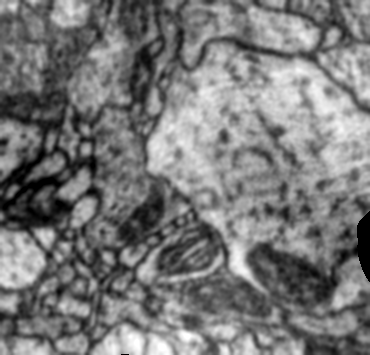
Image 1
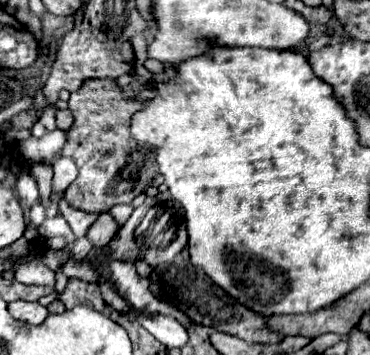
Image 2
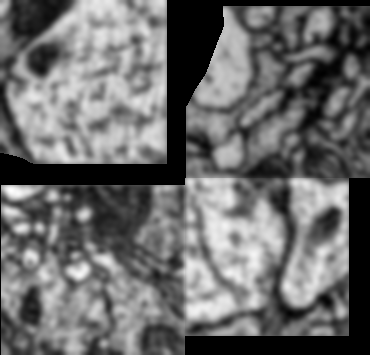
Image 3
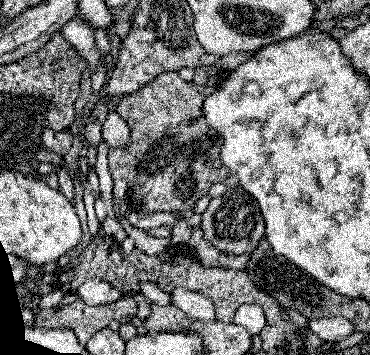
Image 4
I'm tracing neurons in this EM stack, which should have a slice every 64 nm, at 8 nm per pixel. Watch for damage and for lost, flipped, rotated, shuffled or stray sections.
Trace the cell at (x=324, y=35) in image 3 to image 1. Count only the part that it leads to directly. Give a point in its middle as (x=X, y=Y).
(x=70, y=306)

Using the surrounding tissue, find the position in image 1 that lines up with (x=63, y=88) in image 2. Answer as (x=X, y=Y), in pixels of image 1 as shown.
(x=87, y=126)

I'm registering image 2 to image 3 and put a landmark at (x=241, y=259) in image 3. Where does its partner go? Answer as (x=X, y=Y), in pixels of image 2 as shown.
(x=261, y=88)

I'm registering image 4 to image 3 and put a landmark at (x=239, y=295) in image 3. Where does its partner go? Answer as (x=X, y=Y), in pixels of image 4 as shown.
(x=328, y=57)

